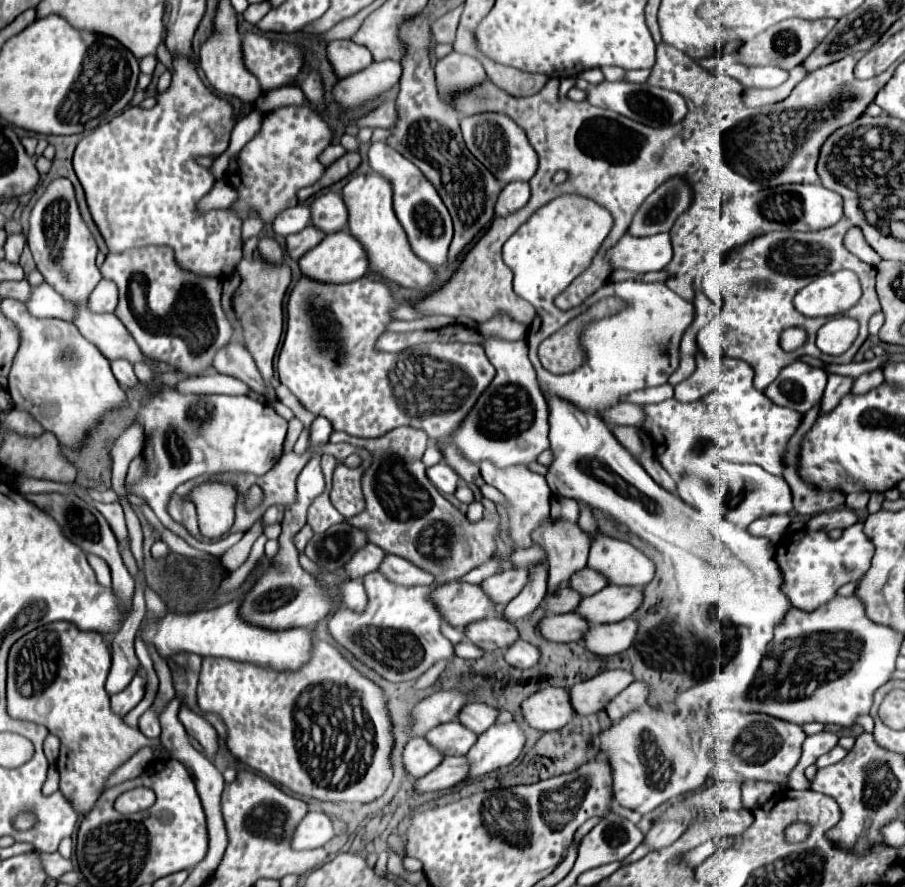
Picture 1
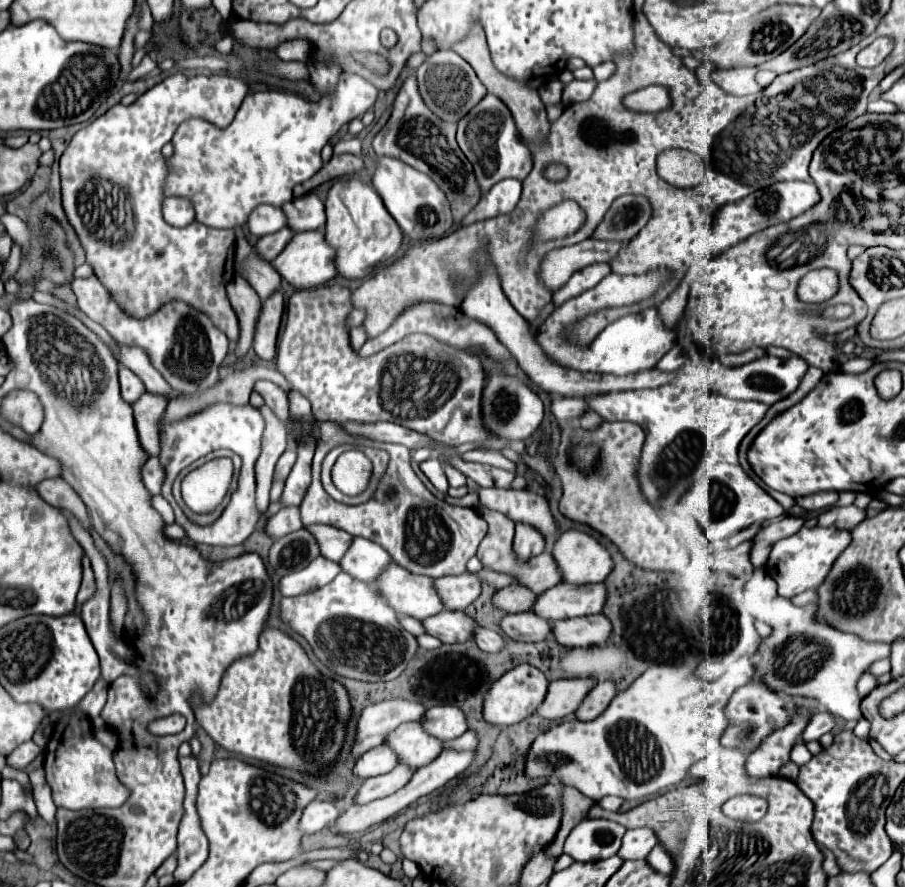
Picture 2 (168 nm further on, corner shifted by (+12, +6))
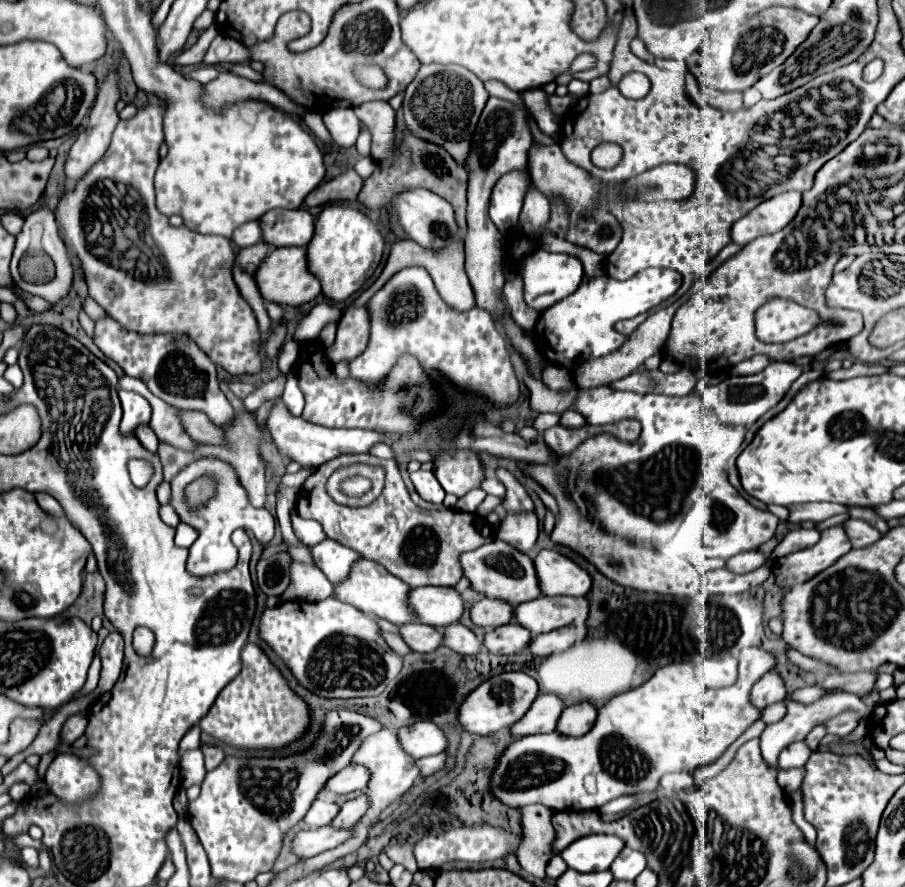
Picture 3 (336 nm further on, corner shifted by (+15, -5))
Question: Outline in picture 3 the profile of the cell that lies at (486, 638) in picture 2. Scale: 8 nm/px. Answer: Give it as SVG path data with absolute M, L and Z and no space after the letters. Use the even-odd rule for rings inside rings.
M450 624L448 628L442 628L444 632L444 646L456 650L464 656L474 656L476 652L484 652L484 644L474 636L472 630L468 630L462 624Z

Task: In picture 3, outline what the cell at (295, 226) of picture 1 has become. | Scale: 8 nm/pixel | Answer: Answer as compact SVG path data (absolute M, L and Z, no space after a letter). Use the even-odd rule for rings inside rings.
M254 220L254 222L248 222L248 224L242 224L234 236L232 236L232 242L240 248L248 248L248 246L254 246L262 240L262 228L260 228L260 222Z

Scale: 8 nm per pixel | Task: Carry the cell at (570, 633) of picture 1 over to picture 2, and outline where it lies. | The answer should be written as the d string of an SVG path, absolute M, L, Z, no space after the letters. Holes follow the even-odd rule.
M525 611L519 615L505 615L499 623L505 637L523 643L543 641L551 635L551 623L537 617L533 611Z

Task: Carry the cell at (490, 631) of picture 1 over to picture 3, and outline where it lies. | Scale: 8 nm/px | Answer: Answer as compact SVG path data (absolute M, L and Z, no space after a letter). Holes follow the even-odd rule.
M404 624L400 626L400 636L414 652L432 652L442 646L442 630L428 624Z

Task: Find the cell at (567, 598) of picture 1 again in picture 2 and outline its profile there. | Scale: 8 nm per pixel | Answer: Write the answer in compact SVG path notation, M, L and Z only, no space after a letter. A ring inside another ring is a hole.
M513 583L509 587L495 591L493 605L505 613L523 613L523 611L533 609L535 599L537 599L537 595L531 593L527 587Z

